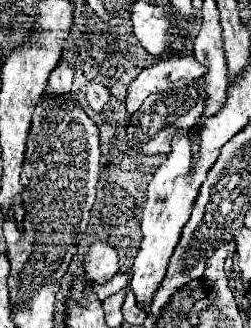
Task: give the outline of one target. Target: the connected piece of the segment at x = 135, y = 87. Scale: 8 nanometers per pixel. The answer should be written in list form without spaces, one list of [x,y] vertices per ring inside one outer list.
[[[194,54],[176,56],[170,60],[158,60],[154,66],[144,68],[144,72],[140,72],[140,76],[128,88],[128,96],[126,96],[128,116],[132,116],[150,94],[168,88],[176,80],[200,78],[204,76],[204,68],[206,67],[194,58]]]

